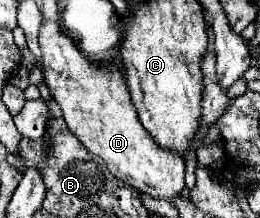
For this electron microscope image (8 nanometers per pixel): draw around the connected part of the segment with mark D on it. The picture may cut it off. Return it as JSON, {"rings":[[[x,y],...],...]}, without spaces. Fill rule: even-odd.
{"rings":[[[46,19],[40,27],[40,47],[44,59],[44,81],[60,105],[64,121],[82,145],[102,157],[114,177],[126,185],[132,185],[154,199],[170,201],[180,195],[184,189],[184,161],[180,161],[180,157],[172,157],[172,153],[164,149],[158,149],[152,137],[148,137],[148,131],[138,121],[138,113],[130,101],[122,73],[114,65],[104,67],[90,63],[62,27]]]}

